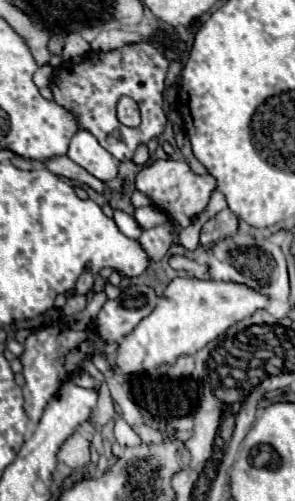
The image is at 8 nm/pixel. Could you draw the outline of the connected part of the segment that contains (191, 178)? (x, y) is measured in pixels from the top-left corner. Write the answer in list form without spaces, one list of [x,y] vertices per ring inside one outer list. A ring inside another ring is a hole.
[[[158,160],[152,166],[144,166],[140,170],[140,174],[136,176],[136,188],[140,192],[148,194],[158,208],[168,212],[172,222],[178,228],[184,228],[190,224],[192,216],[196,216],[198,212],[204,210],[204,206],[207,206],[212,192],[216,190],[216,180],[210,174],[206,174],[206,176],[194,174],[184,160],[182,162]]]

